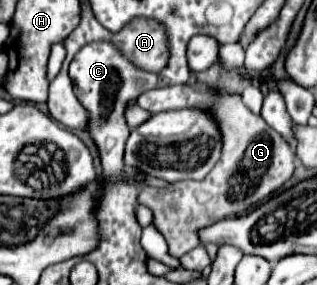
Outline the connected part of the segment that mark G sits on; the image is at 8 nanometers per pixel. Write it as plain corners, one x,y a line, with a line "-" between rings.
202,83
194,85
170,85
160,89
150,89
140,95
140,107
150,113
186,109
186,107
208,107
216,111
220,119
220,131
224,135
224,151
220,163
208,173
204,181
176,181
168,187
140,187
140,203
154,211
154,225
166,237
170,255
180,259
192,249
192,233
200,227
208,227
220,219
242,215
252,211
254,203
268,201
278,193
294,173
294,151
292,147
272,131
262,117
252,115
244,107
238,95
212,97
208,87

